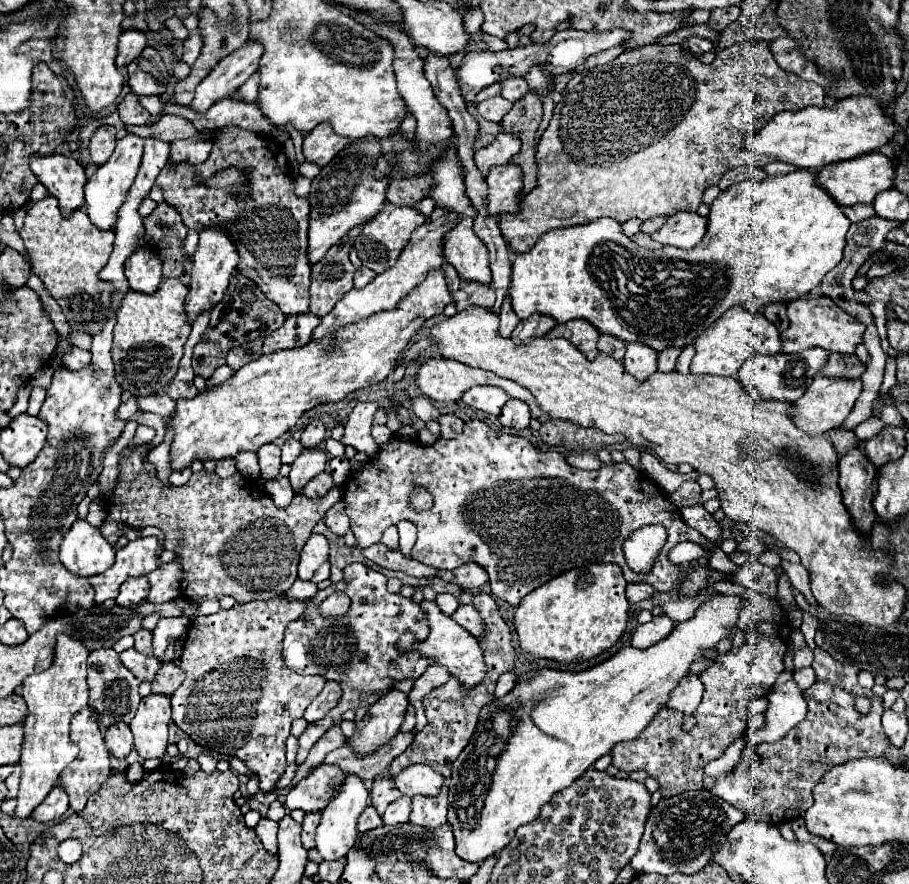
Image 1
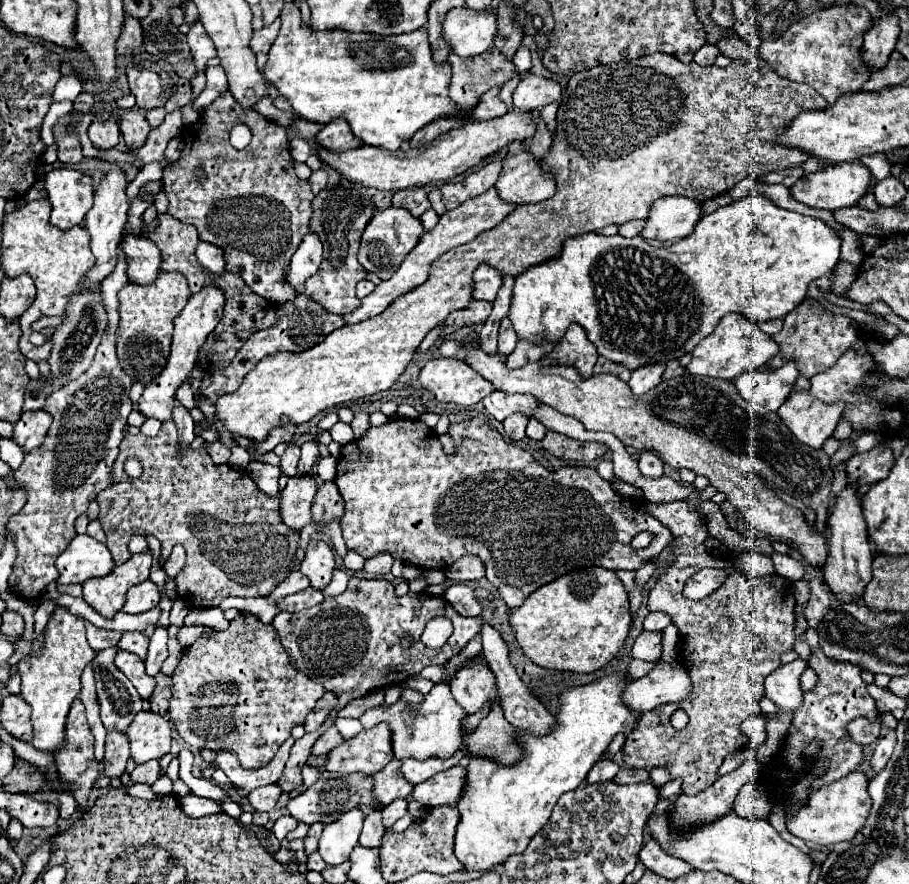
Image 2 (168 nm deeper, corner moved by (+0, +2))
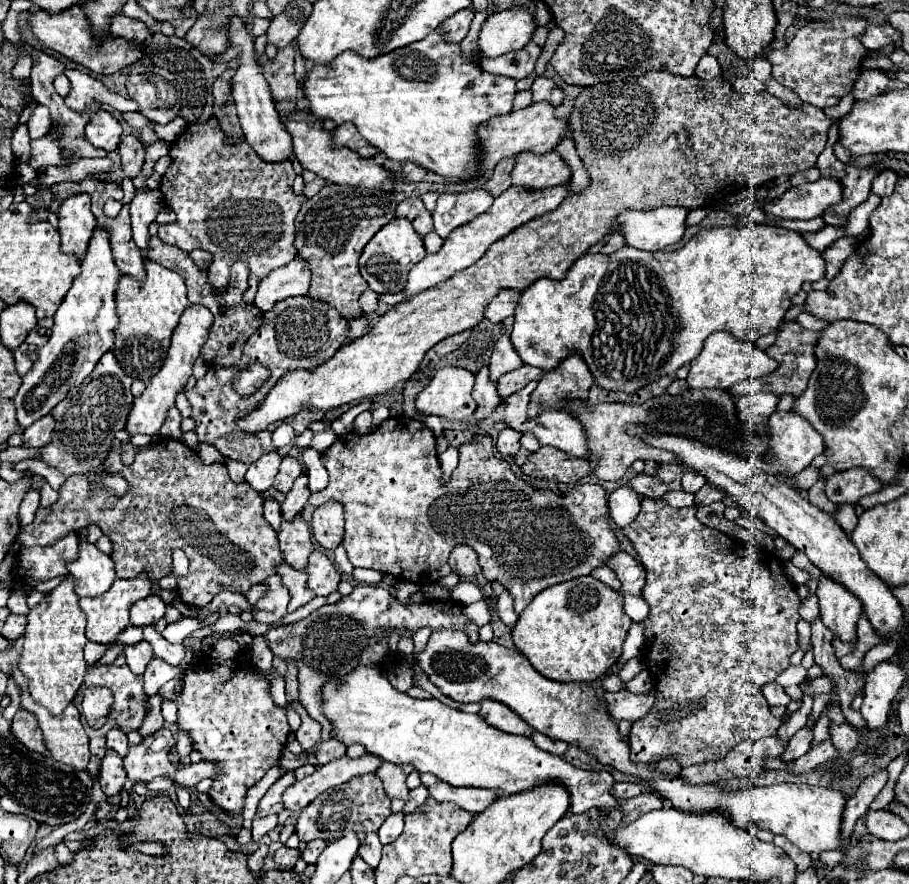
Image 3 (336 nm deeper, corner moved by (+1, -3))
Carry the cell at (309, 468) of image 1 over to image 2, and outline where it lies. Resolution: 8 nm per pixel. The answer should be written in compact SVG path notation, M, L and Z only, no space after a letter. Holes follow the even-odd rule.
M313 476L289 478L281 492L281 520L287 528L301 530L311 522L311 504L317 492Z

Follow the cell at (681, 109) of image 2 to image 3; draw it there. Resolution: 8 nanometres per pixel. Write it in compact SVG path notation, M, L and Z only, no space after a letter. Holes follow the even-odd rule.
M648 71L632 81L612 81L584 87L574 99L572 113L566 123L568 135L572 137L590 177L590 185L584 191L570 191L554 211L534 217L510 231L506 237L494 241L484 257L480 257L468 269L386 311L366 335L342 345L326 363L314 367L312 371L286 371L268 391L264 401L260 401L258 407L244 417L236 419L236 425L246 433L256 435L268 425L292 417L308 407L332 411L340 405L392 391L396 385L408 381L416 373L424 353L430 347L454 333L476 327L484 319L482 307L486 307L488 299L492 299L496 291L504 287L524 291L540 277L564 279L580 255L620 227L616 221L620 213L634 209L656 209L664 205L710 209L716 207L720 199L738 193L740 187L764 185L770 179L816 167L816 159L826 147L828 129L832 123L834 121L820 107L808 103L790 107L768 91L746 97L746 93L734 91L732 85L722 77L704 81L696 75L682 77L670 71Z

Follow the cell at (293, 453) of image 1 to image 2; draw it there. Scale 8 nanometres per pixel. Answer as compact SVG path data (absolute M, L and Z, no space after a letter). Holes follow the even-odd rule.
M289 444L287 446L287 450L283 452L283 456L281 456L281 462L279 462L279 468L281 468L281 472L285 474L285 476L297 476L297 462L299 462L299 446L295 446L295 444Z

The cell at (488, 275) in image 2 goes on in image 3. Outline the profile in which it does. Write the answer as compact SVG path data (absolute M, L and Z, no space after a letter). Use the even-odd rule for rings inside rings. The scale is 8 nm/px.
M514 289L498 291L498 295L486 305L484 317L490 319L492 323L502 323L502 319L506 319L514 313L514 307L516 307L518 299L520 299L520 293L514 291Z

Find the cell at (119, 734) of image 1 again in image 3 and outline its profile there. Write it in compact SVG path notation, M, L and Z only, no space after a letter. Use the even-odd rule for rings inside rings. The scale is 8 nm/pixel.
M108 749L104 759L102 759L102 765L100 765L100 785L102 785L102 791L110 797L110 795L116 795L126 783L126 771L124 771L124 765L122 765L122 757Z

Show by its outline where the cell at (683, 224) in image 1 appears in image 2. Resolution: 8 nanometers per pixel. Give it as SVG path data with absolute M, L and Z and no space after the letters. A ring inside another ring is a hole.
M683 196L661 198L653 204L641 232L645 240L681 240L689 236L701 218L701 204Z

